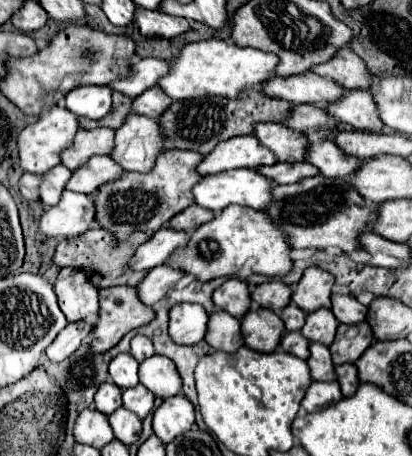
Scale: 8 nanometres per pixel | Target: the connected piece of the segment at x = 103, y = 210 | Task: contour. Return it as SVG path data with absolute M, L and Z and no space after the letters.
M163 150L151 172L125 172L113 182L101 184L97 192L93 192L97 224L109 234L113 234L115 242L125 242L137 230L143 230L151 236L161 226L165 226L175 214L193 204L191 188L201 178L199 174L195 174L195 166L201 160L203 156L195 152Z

